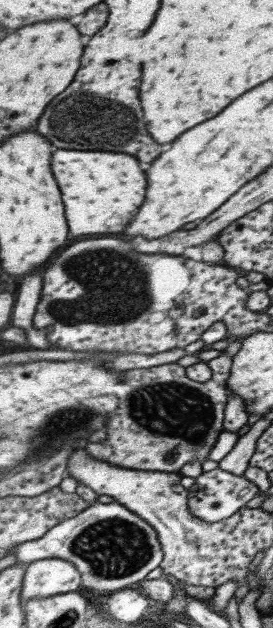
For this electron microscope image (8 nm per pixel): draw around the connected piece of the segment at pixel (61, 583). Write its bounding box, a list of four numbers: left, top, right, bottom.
[21,559,81,603]

